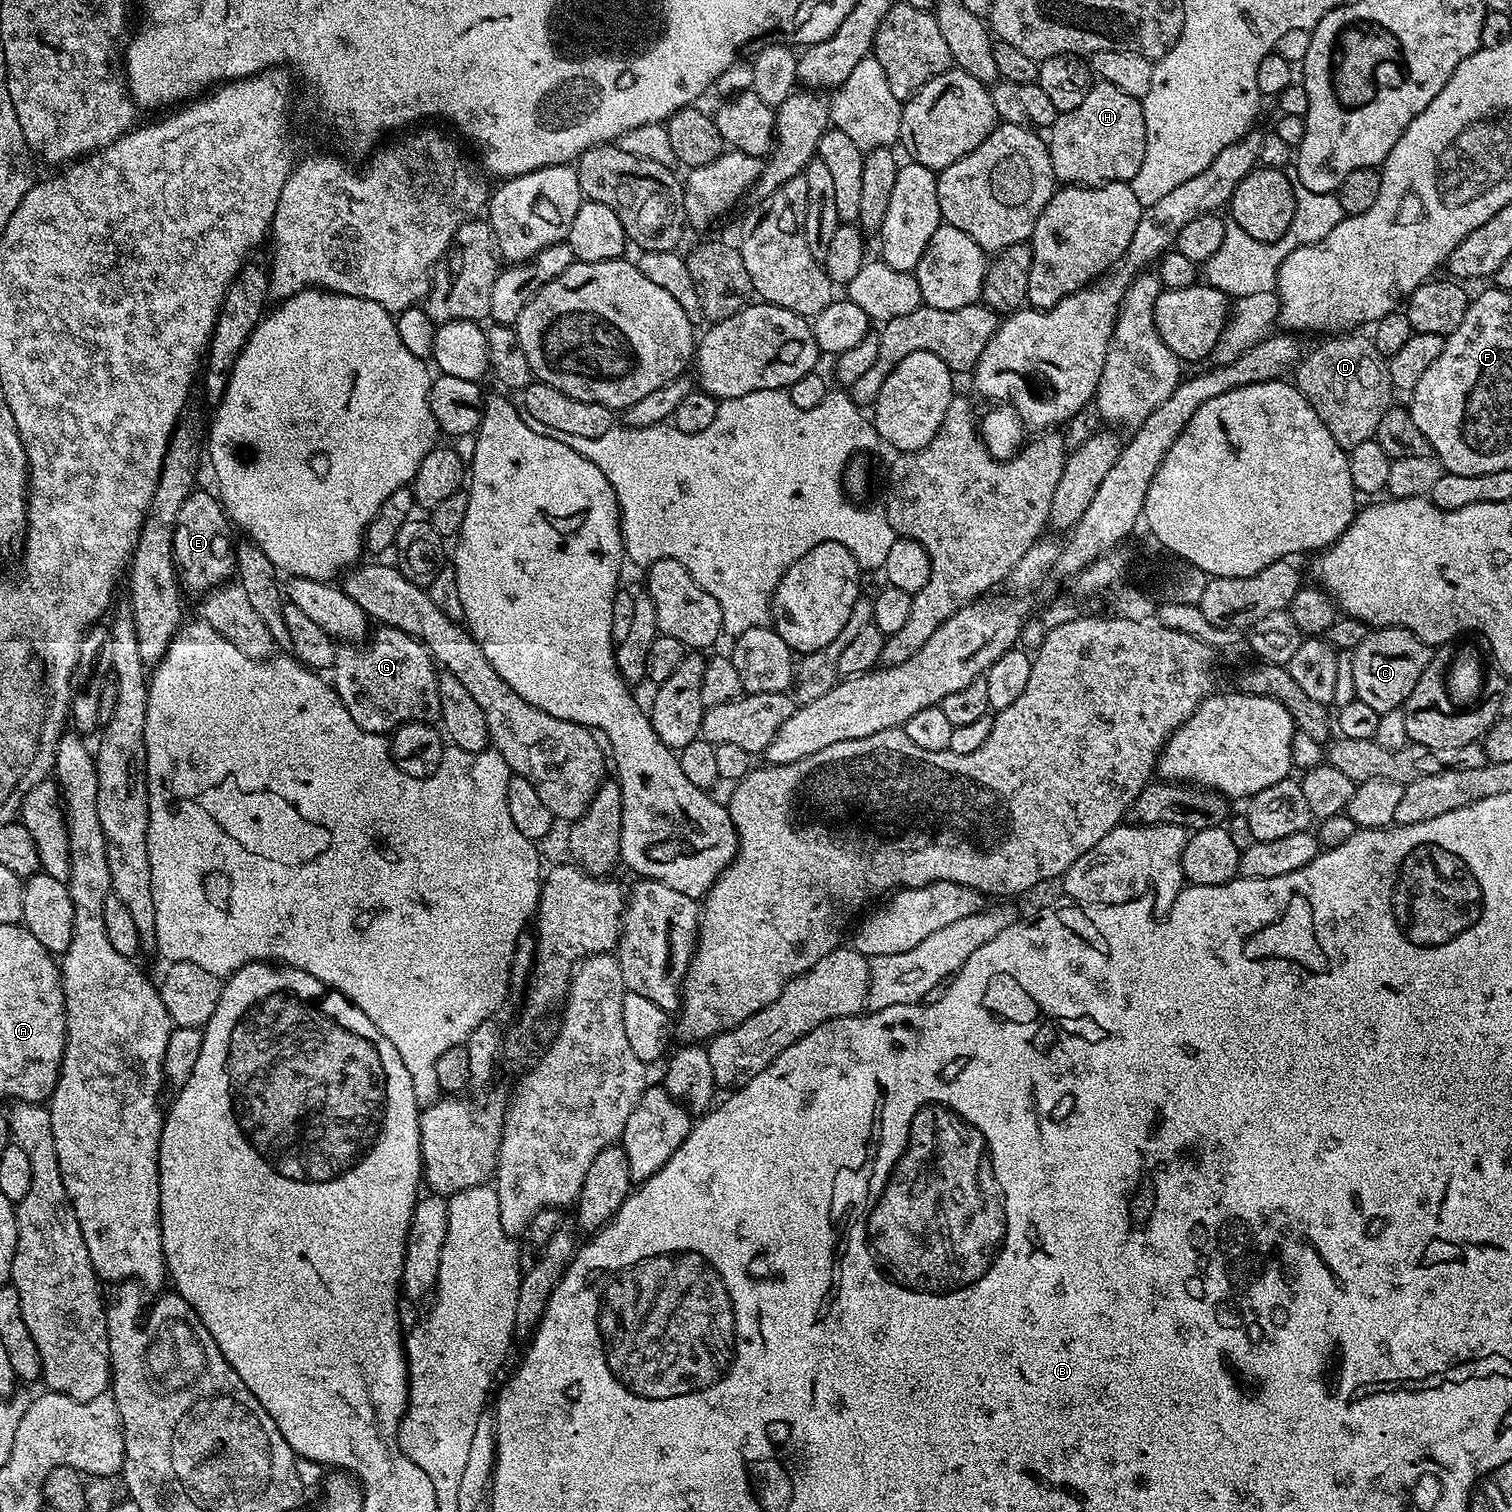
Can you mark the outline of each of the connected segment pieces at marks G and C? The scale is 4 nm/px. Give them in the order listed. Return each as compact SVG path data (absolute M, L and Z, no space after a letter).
M387 626L377 629L363 646L344 642L336 649L330 683L342 706L350 710L350 718L362 730L381 734L391 734L412 720L439 721L438 668L432 653L415 636L402 630Z
M1378 628L1369 631L1366 638L1350 655L1354 666L1354 690L1356 699L1367 702L1379 712L1389 712L1401 707L1406 698L1418 686L1422 670L1432 661L1433 649L1420 641L1414 633L1405 628Z

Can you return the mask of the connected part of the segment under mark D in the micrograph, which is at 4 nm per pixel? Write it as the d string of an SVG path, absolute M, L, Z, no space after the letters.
M1336 334L1325 339L1328 341L1318 345L1309 356L1307 353L1294 369L1296 387L1304 395L1306 402L1314 406L1314 414L1322 418L1326 430L1334 434L1334 442L1338 442L1338 446L1342 446L1345 450L1358 446L1358 442L1373 439L1378 430L1378 422L1382 422L1382 414L1386 414L1386 410L1394 404L1392 380L1388 376L1385 361L1376 349L1376 343L1372 341L1371 335L1356 335L1360 334Z

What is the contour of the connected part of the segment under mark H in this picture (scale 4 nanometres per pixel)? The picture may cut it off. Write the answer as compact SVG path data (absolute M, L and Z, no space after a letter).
M1103 82L1093 83L1090 94L1086 94L1079 106L1057 115L1047 133L1046 143L1054 174L1061 185L1082 184L1085 188L1094 188L1102 184L1131 182L1146 158L1146 118L1143 103L1126 94L1126 90L1118 90L1118 86Z

